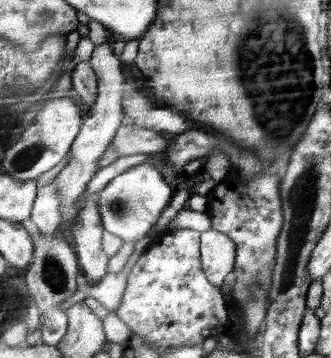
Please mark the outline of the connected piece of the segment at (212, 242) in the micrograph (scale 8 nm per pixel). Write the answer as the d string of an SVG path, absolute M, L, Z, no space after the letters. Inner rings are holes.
M210 228L200 234L202 267L208 281L215 286L224 283L224 277L235 264L236 244L225 233Z

